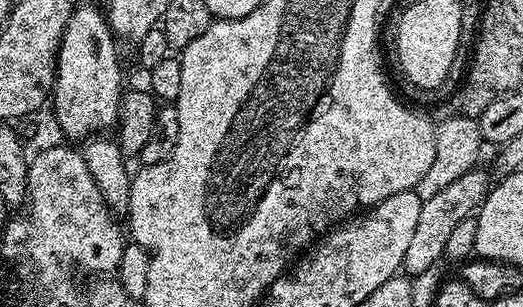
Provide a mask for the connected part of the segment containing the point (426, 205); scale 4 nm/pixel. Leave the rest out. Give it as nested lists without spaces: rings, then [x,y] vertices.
[[[476,168],[467,172],[434,197],[422,202],[419,208],[419,221],[415,223],[415,236],[411,236],[411,244],[407,244],[405,253],[403,270],[406,275],[425,274],[437,261],[440,263],[444,259],[451,231],[459,224],[459,220],[470,217],[489,195],[491,181],[489,182],[488,176],[481,170]]]

